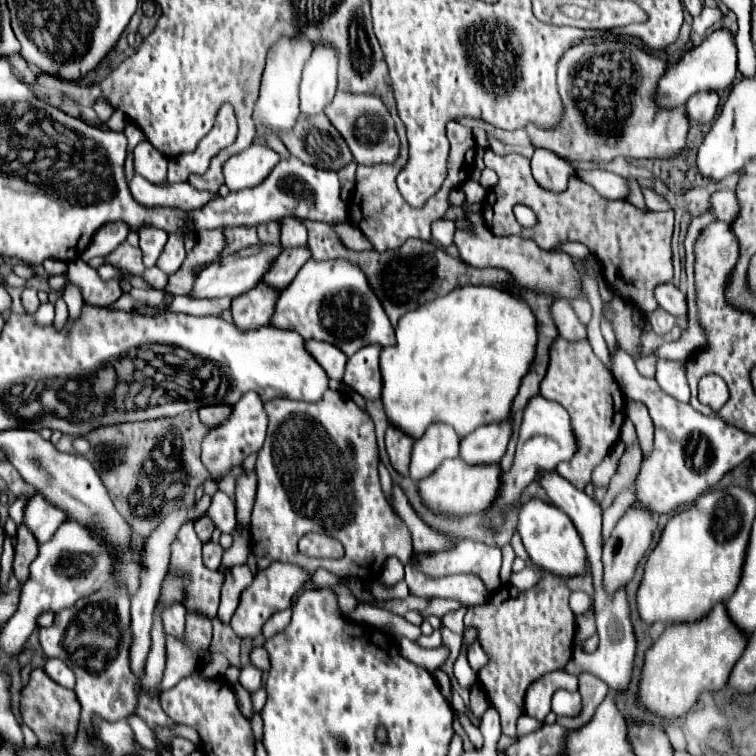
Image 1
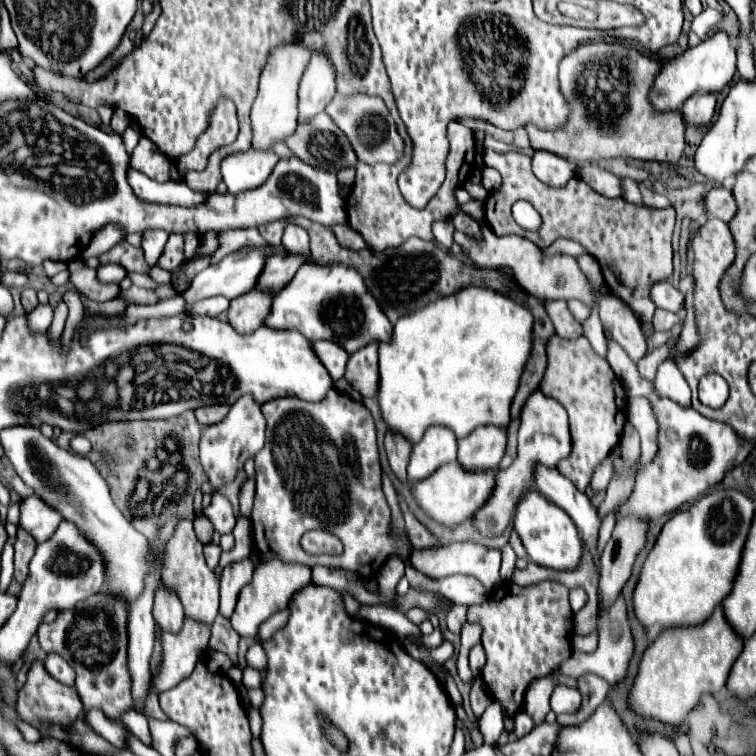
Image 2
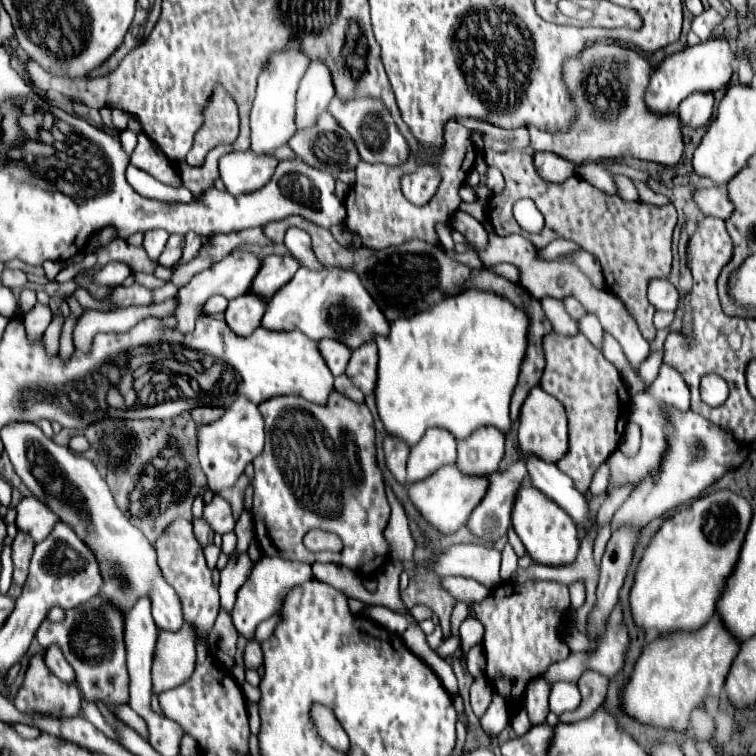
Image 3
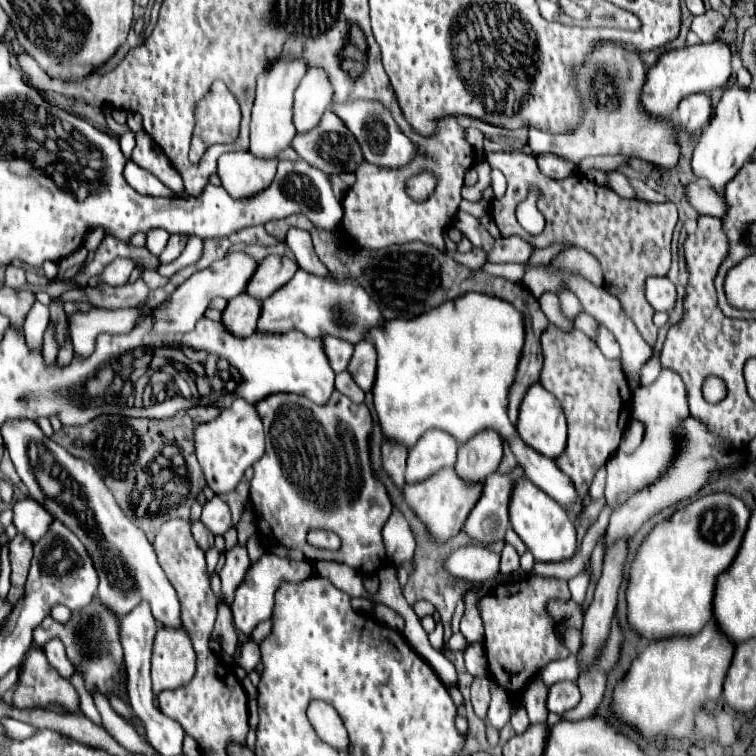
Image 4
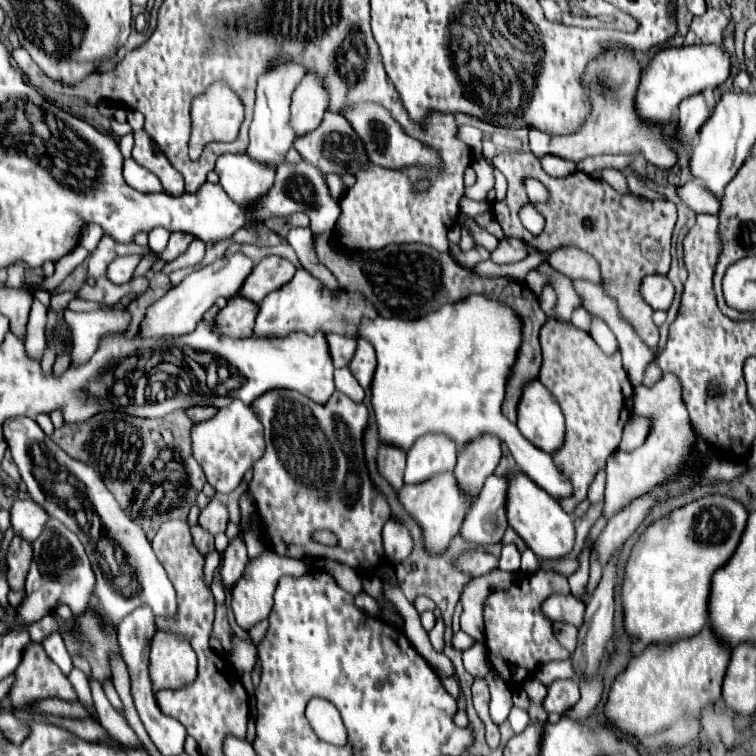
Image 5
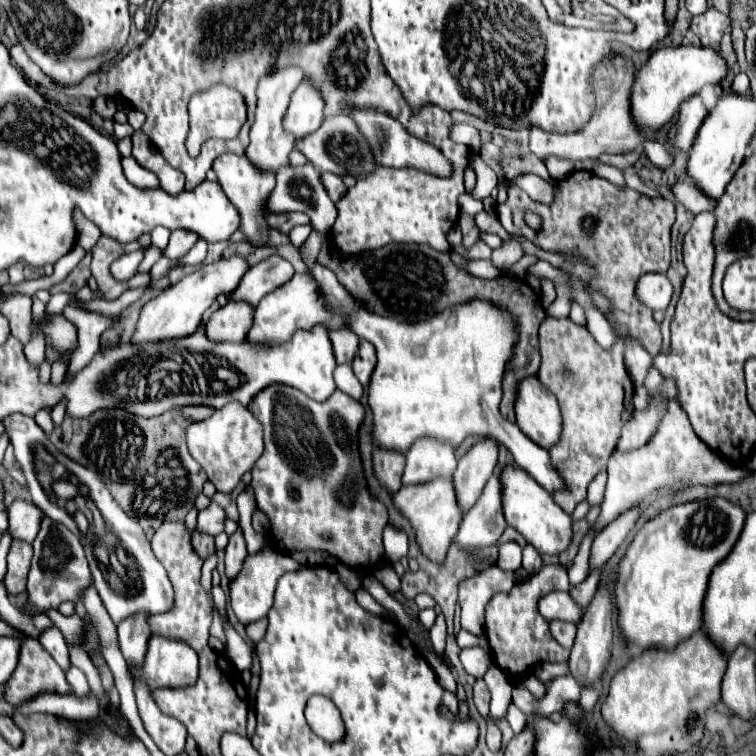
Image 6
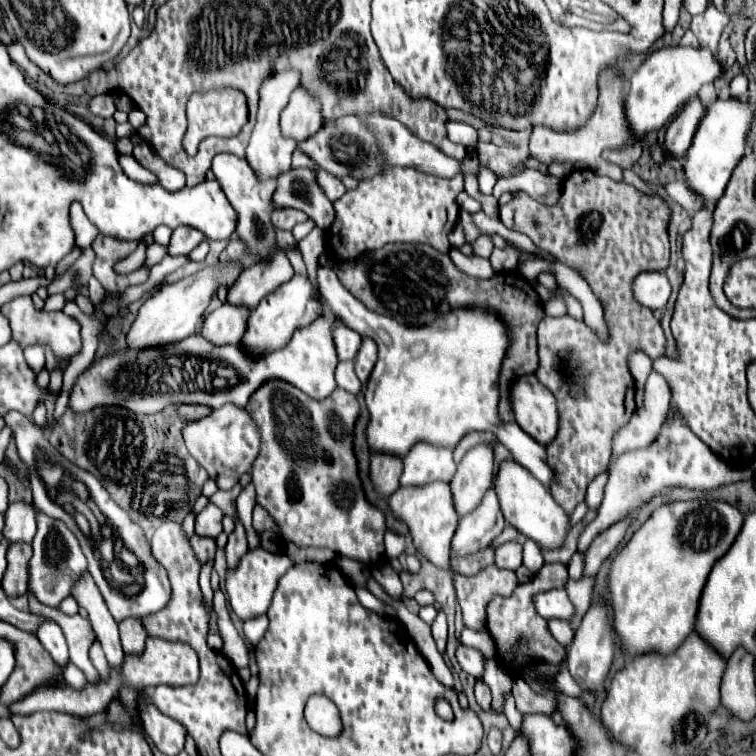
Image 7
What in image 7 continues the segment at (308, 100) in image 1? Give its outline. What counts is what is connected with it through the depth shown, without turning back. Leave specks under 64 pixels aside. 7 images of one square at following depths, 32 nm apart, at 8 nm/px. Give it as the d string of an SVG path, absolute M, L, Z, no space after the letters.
M298 86L292 92L290 102L284 108L280 118L284 136L290 136L296 142L302 142L310 138L314 132L318 132L322 122L324 120L320 114L320 100L312 96L304 86Z

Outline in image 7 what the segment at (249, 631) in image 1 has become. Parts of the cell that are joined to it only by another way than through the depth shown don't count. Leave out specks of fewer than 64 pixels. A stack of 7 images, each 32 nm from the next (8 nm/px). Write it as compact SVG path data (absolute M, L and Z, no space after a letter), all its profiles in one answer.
M256 548L252 552L248 552L240 560L238 568L234 572L226 574L226 592L228 592L228 600L230 600L230 606L236 612L236 616L244 622L248 618L256 618L256 616L266 614L272 604L272 594L276 590L278 578L282 574L286 574L286 570L292 566L294 566L294 562L286 554L266 552L264 548Z

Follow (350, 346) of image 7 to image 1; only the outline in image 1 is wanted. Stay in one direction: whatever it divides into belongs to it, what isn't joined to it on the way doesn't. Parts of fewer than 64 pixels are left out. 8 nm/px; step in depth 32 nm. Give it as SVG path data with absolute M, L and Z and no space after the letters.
M306 340L304 346L308 348L308 354L312 358L316 358L316 362L324 368L328 378L342 380L344 366L346 366L346 356L338 348L334 348L328 342L318 342L318 340Z

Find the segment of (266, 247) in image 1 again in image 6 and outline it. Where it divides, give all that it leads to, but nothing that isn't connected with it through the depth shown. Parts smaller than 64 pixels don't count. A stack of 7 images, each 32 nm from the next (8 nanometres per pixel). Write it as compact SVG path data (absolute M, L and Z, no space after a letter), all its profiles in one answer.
M230 256L220 258L214 264L206 264L198 268L196 272L182 278L178 284L166 288L158 298L150 300L140 314L140 320L136 324L132 342L146 342L146 340L172 340L172 338L184 338L196 332L196 328L202 322L202 314L210 308L210 304L218 298L218 294L230 296L234 288L238 288L244 272L248 272L250 264L244 256Z

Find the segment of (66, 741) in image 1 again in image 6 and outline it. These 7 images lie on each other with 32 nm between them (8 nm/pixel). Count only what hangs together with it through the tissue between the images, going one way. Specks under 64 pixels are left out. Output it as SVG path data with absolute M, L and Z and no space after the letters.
M26 638L20 648L20 662L8 682L6 700L20 706L38 694L68 694L72 686L66 682L62 668L48 656L48 652L34 638Z

